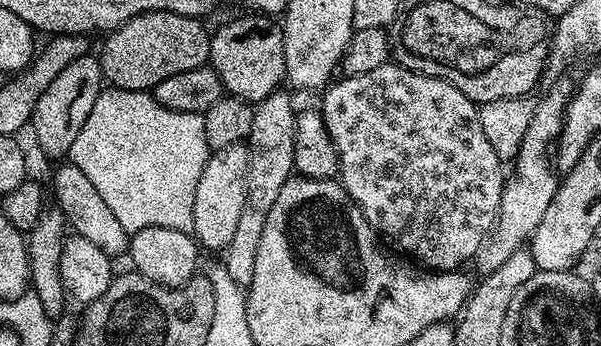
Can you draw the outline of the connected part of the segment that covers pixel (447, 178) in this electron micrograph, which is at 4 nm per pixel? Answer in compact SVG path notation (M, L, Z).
M387 63L372 71L364 71L364 75L339 76L321 94L321 97L320 112L328 127L328 135L334 140L334 146L338 148L338 172L341 183L351 201L362 210L368 223L374 226L383 238L391 237L403 249L401 250L403 254L411 253L411 255L406 255L431 271L458 271L463 268L462 264L465 261L473 262L478 256L478 248L496 224L504 184L504 172L502 173L504 163L498 158L496 151L492 151L492 143L488 143L488 138L480 127L478 105L470 101L468 95L464 95L464 91L452 87L452 83L439 77L429 77L423 73L405 69L397 63Z

